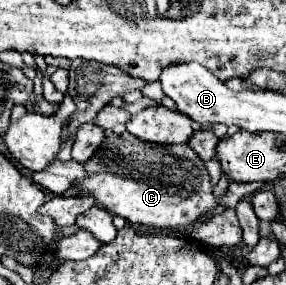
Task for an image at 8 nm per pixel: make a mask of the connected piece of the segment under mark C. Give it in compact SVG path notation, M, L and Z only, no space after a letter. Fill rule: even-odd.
M109 132L95 156L85 164L89 176L73 186L83 188L83 194L93 196L107 212L123 216L131 224L153 226L153 228L185 228L195 222L203 222L203 216L213 212L219 206L219 198L213 194L211 176L205 168L205 162L187 146L161 146L137 140L133 134L123 132L121 136Z

